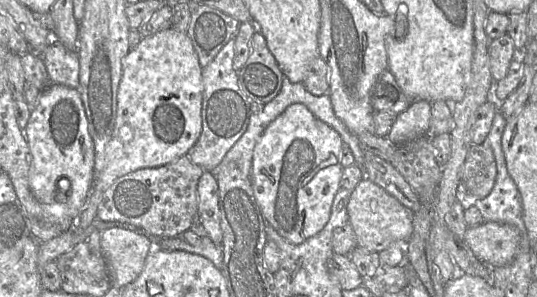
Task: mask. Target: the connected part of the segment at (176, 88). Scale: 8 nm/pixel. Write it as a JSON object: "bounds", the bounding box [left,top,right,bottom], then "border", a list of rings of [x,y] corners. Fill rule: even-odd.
{"bounds":[74,27,202,229],"border":[[[172,27],[142,38],[122,60],[122,73],[117,90],[117,109],[112,137],[105,147],[104,168],[94,174],[94,182],[87,201],[75,220],[74,228],[86,229],[97,220],[96,212],[103,192],[119,177],[144,168],[169,164],[186,155],[197,142],[202,131],[202,68],[192,42],[186,32]]]}

